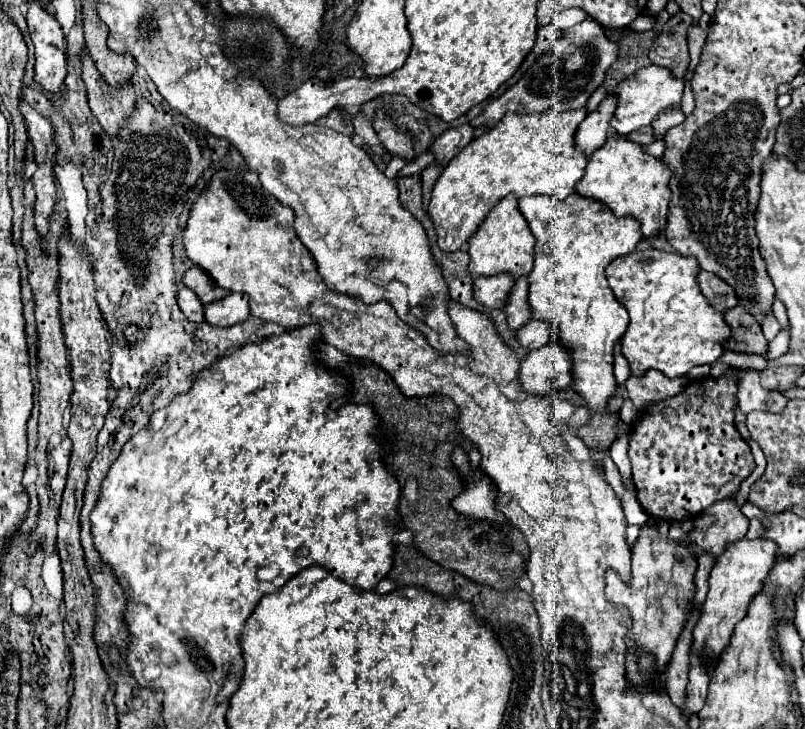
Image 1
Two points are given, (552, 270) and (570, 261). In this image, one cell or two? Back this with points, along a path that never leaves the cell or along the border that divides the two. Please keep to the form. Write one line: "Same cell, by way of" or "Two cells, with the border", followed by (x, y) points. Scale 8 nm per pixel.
Same cell, by way of (558, 270)

